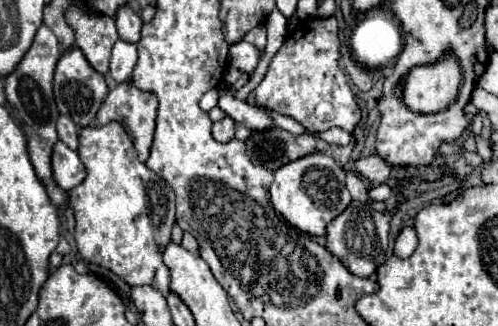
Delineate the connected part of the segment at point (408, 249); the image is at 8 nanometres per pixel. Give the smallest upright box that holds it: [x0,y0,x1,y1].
[395,227,417,257]

